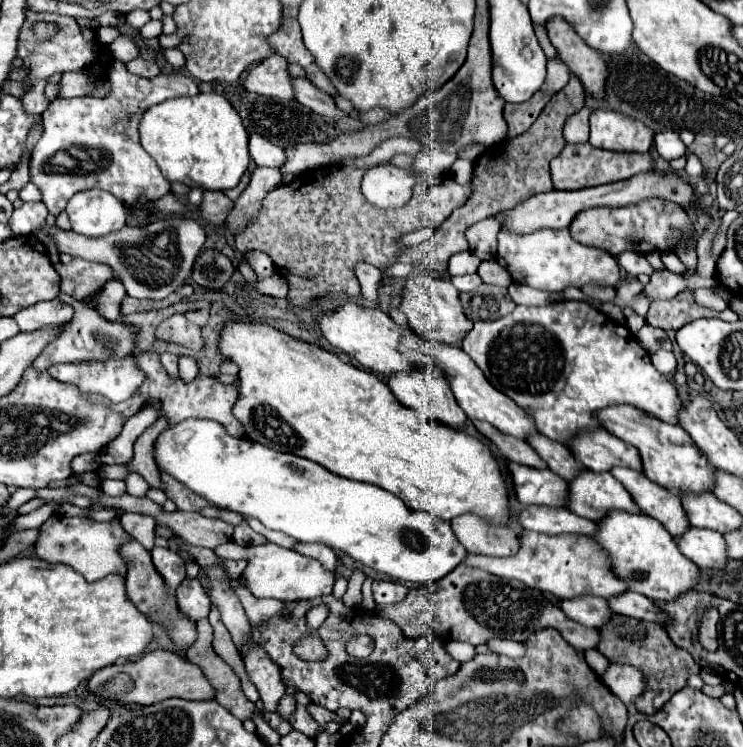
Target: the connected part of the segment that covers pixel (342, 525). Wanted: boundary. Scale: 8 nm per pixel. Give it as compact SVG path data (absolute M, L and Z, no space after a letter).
M185 419L165 429L153 443L153 457L163 473L175 477L211 505L237 511L245 517L255 517L267 529L281 531L301 543L321 543L335 551L343 551L359 565L387 573L397 581L421 585L435 583L451 573L467 553L457 541L449 521L425 511L413 511L393 493L371 483L359 483L335 475L311 459L297 457L293 453L279 453L245 437L233 437L213 419Z

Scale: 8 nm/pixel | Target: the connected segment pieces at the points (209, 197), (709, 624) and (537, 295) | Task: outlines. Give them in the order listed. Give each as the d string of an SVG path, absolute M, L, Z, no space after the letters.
M217 191L203 193L199 213L207 225L211 225L211 227L223 225L227 215L231 213L231 209L233 209L233 201L225 193L217 193Z
M707 609L701 619L701 643L705 647L717 647L717 621L719 621L719 611L717 609Z
M511 283L509 295L515 303L521 303L521 305L547 305L553 301L563 301L561 293L547 293L547 291L539 291L521 283Z

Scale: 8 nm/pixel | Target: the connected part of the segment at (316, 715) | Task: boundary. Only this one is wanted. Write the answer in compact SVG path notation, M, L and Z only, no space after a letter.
M311 703L311 705L307 707L307 711L309 711L311 717L321 725L321 731L323 731L323 725L329 723L329 721L343 721L343 717L339 717L337 713L333 713L333 711L317 705L317 703Z

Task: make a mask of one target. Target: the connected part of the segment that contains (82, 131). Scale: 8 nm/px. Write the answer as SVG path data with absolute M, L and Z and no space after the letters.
M115 61L115 63L111 65L111 69L107 69L107 71L113 71L113 73L109 73L109 79L111 79L111 93L109 93L109 95L105 95L105 97L73 97L73 99L57 97L57 99L47 107L47 111L41 115L41 117L43 117L43 127L45 127L45 131L43 131L43 137L39 139L39 143L37 143L35 149L33 149L31 163L29 163L29 179L31 179L31 183L35 183L35 185L39 187L41 195L43 195L43 203L47 205L49 213L55 215L55 217L65 209L67 201L69 201L77 191L83 191L83 189L103 189L103 191L109 191L109 193L113 193L113 195L115 195L121 203L125 203L125 205L131 205L131 203L133 203L137 197L141 197L141 195L145 195L149 201L155 201L155 199L161 199L163 195L169 193L171 183L159 173L159 167L155 165L155 161L151 161L151 157L143 151L143 147L141 147L141 143L139 143L139 131L137 131L137 127L139 127L139 121L141 121L143 113L145 113L149 107L153 107L155 103L161 103L161 101L173 99L173 97L195 97L195 95L199 93L199 87L195 85L195 81L193 81L191 77L185 77L185 75L179 75L179 73L173 73L173 75L157 75L157 77L153 77L153 79L137 77L137 75L131 75L131 73L125 69L125 63L121 63L121 61Z

